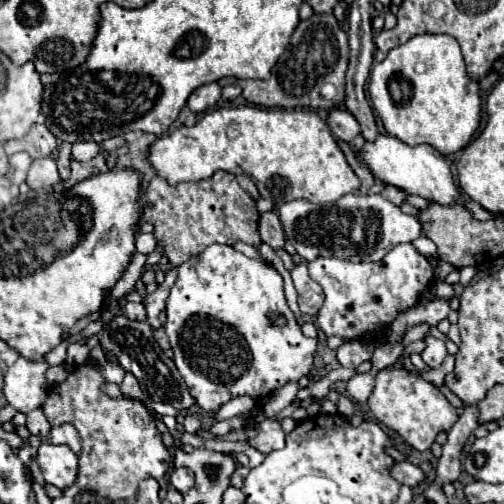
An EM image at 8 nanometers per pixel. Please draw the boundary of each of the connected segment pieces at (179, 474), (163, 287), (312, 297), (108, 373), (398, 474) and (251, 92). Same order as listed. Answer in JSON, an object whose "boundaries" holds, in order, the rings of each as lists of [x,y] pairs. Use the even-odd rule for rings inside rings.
{"boundaries":[[[[186,467],[182,469],[174,469],[170,475],[170,483],[184,495],[186,491],[190,491],[194,487],[194,473]]],[[[172,268],[165,275],[165,280],[154,293],[148,293],[144,299],[146,313],[148,313],[148,323],[158,329],[166,323],[166,299],[168,299],[170,289],[177,279],[177,268]]],[[[300,263],[292,269],[292,279],[294,279],[294,287],[298,291],[300,311],[314,317],[318,313],[318,309],[322,307],[322,303],[324,303],[322,287],[316,281],[310,279],[306,263]]],[[[107,365],[101,369],[106,382],[120,385],[124,379],[125,371],[119,366]]],[[[394,461],[390,467],[390,475],[398,481],[398,483],[406,483],[410,487],[418,485],[424,479],[424,473],[420,467],[408,463],[408,461]]],[[[314,13],[310,19],[304,19],[298,23],[296,31],[292,33],[292,41],[286,47],[286,51],[280,55],[278,63],[272,69],[272,77],[268,81],[260,79],[236,79],[236,77],[224,77],[218,81],[220,87],[224,85],[240,85],[242,95],[252,105],[264,105],[264,107],[284,107],[284,109],[296,109],[296,107],[322,107],[330,109],[336,103],[344,99],[344,75],[348,69],[348,35],[340,27],[338,19],[334,15],[318,15]],[[324,83],[332,83],[336,87],[334,101],[324,99],[320,95],[320,87]]]]}

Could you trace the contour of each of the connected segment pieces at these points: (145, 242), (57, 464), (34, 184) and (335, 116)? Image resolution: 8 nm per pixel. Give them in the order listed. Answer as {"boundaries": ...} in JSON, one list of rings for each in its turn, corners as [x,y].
{"boundaries":[[[[138,233],[134,245],[136,245],[136,251],[138,253],[148,255],[148,253],[152,253],[156,249],[156,239],[154,239],[152,233]]],[[[42,441],[38,447],[38,465],[46,483],[66,489],[78,475],[78,455],[66,445],[52,445]]],[[[42,157],[36,159],[28,171],[28,187],[30,189],[44,189],[44,187],[52,187],[60,181],[58,177],[58,169],[56,169],[56,161],[54,157]]],[[[344,109],[330,111],[326,123],[328,123],[330,131],[334,133],[334,137],[342,139],[346,143],[350,143],[360,133],[360,127],[358,127],[358,121],[354,119],[354,115],[350,115],[350,111],[344,111]]]]}

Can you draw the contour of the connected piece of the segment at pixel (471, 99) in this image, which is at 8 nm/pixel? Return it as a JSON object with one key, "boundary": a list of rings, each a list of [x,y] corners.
{"boundary":[[[418,35],[394,47],[384,61],[372,67],[368,91],[374,113],[382,121],[386,133],[406,145],[428,143],[438,153],[450,155],[464,149],[480,125],[480,87],[466,75],[460,45],[450,35]]]}

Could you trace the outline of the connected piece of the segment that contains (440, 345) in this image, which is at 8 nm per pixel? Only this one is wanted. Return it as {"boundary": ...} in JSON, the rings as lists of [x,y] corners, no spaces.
{"boundary":[[[426,337],[424,343],[426,343],[426,347],[424,347],[424,351],[420,353],[420,357],[422,357],[432,369],[440,367],[440,363],[444,361],[444,357],[448,355],[444,341],[438,341],[438,339],[434,339],[434,337]]]}

